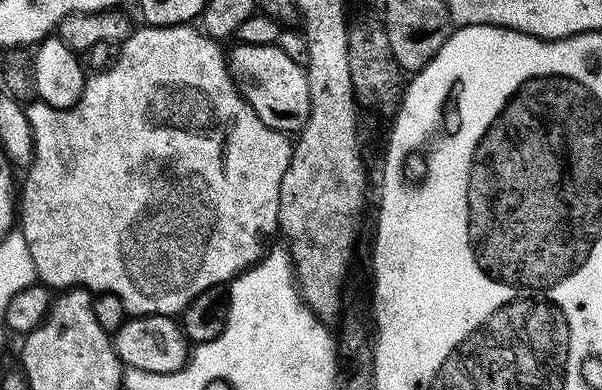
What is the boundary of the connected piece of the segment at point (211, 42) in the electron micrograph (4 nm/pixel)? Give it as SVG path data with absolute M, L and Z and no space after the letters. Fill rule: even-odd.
M179 24L178 26L166 26L165 28L140 26L140 29L137 27L131 33L128 40L119 45L112 63L107 68L93 71L85 79L80 100L73 108L51 108L49 104L43 102L35 102L36 104L32 105L29 103L27 105L26 113L30 130L32 131L32 163L26 169L28 177L24 180L24 189L21 192L19 189L18 192L18 228L26 238L26 246L30 246L30 258L34 258L34 266L36 267L39 283L52 290L83 288L93 294L109 292L118 298L122 298L122 306L125 313L132 316L175 317L190 306L193 300L198 298L204 291L208 291L211 288L219 289L221 286L227 285L235 280L245 268L255 264L260 259L266 248L266 245L264 245L264 232L273 231L276 228L276 207L280 197L280 183L282 182L282 174L286 174L286 166L292 157L293 141L285 133L266 126L266 122L262 122L262 118L258 118L258 114L254 114L254 110L250 105L240 97L240 91L237 90L236 83L232 81L232 75L228 73L225 49L222 50L219 46L221 45L215 39L205 35L199 27L192 24Z

